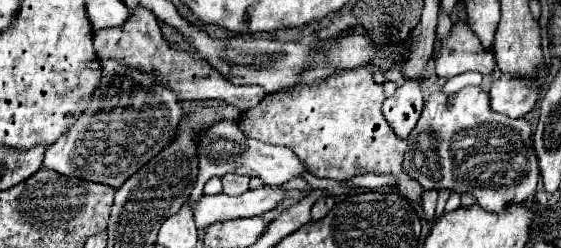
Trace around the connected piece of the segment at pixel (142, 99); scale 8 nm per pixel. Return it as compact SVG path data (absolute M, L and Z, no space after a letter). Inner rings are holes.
M104 61L102 83L96 89L90 107L64 137L48 147L44 167L60 175L80 177L118 189L132 173L152 159L152 155L172 141L182 115L184 111L180 109L178 99L172 97L172 91L158 87L152 77L140 75L116 61ZM92 111L100 113L98 121L90 121Z

